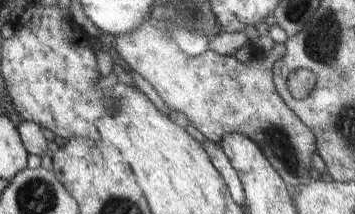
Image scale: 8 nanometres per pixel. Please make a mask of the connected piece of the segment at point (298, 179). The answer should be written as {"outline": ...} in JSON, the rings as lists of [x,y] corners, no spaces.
{"outline":[[[143,21],[128,33],[118,33],[115,36],[115,49],[124,63],[132,71],[136,71],[144,81],[148,81],[156,90],[169,109],[181,113],[187,121],[193,124],[194,129],[205,137],[206,141],[221,148],[222,138],[227,133],[241,133],[249,137],[266,158],[266,161],[274,168],[274,172],[282,178],[288,190],[293,193],[294,188],[304,186],[312,181],[310,171],[312,156],[315,154],[315,137],[299,119],[296,114],[280,99],[273,86],[273,63],[282,59],[285,53],[285,45],[274,43],[270,56],[262,55],[262,65],[252,59],[249,62],[240,63],[234,56],[222,55],[206,50],[200,55],[187,56],[173,40],[168,31],[156,28],[147,21]]]}

